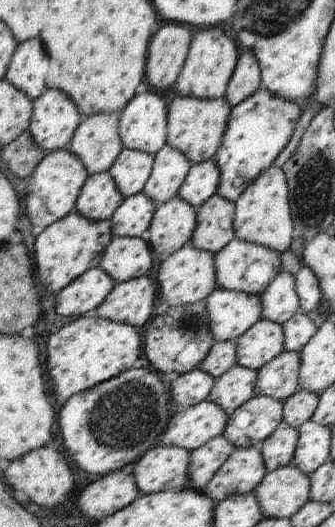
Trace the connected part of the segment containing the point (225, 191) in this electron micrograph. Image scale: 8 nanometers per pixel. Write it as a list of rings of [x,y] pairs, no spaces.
[[[262,87],[239,105],[232,107],[221,145],[211,159],[220,171],[217,194],[227,201],[237,201],[245,188],[271,167],[271,163],[289,143],[302,113],[303,103],[284,100]]]

